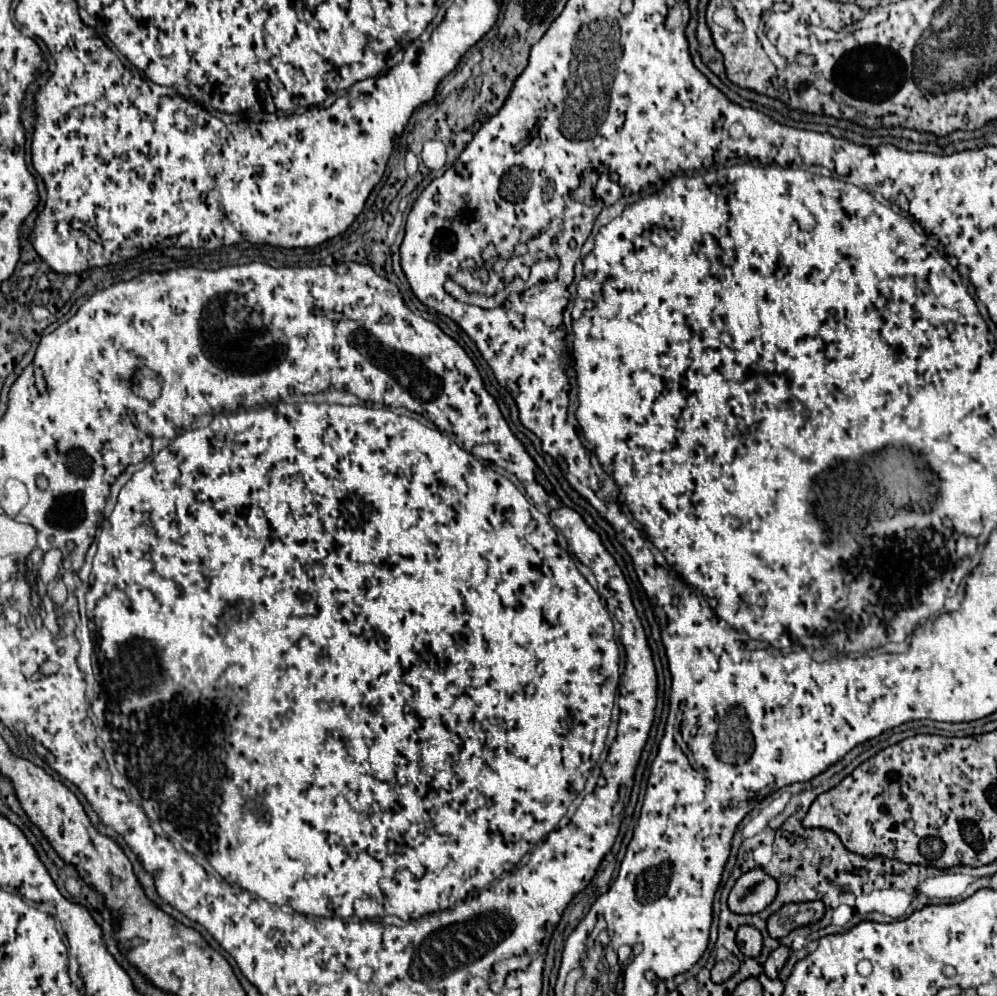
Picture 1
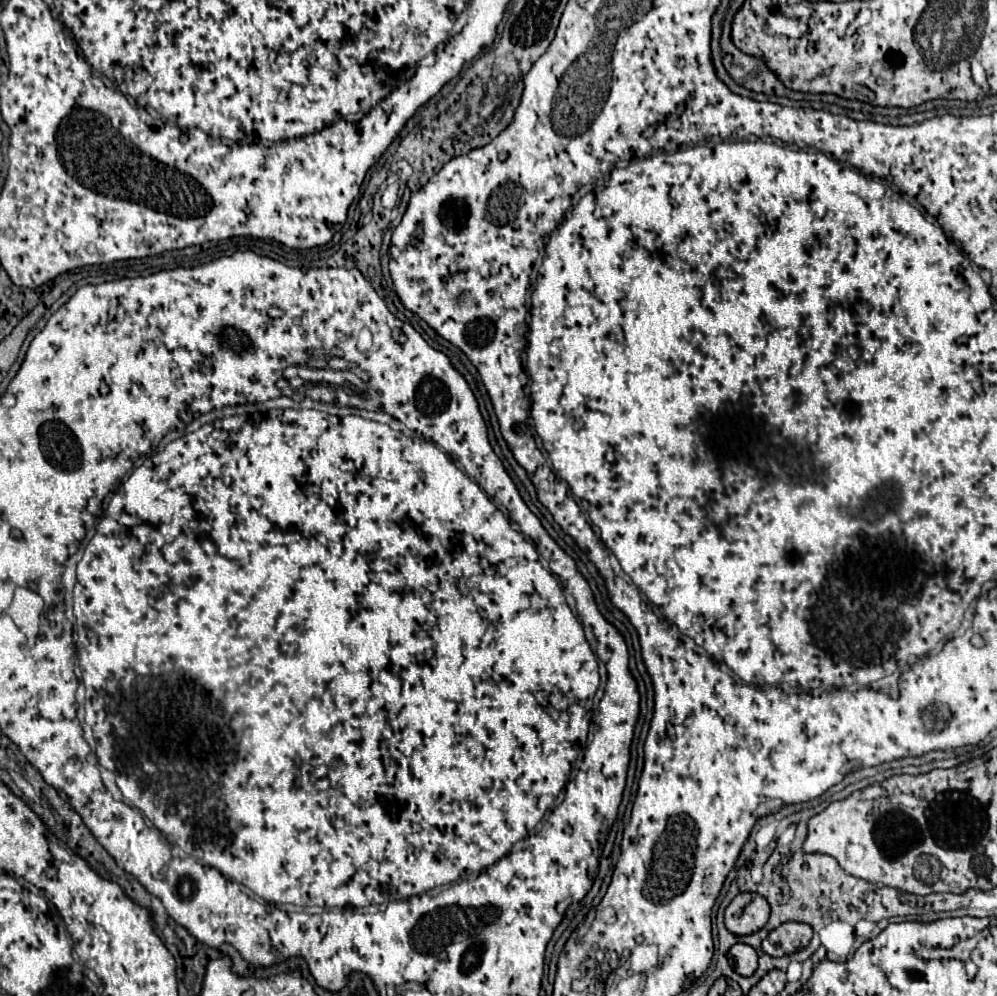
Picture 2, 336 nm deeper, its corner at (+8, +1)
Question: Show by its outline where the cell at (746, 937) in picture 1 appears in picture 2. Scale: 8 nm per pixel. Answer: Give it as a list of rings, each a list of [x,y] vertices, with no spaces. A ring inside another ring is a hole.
[[[736,943],[728,951],[728,957],[730,957],[730,963],[732,963],[734,971],[744,975],[744,977],[750,977],[756,971],[756,967],[758,967],[756,951],[754,951],[754,947],[750,947],[746,943]]]

